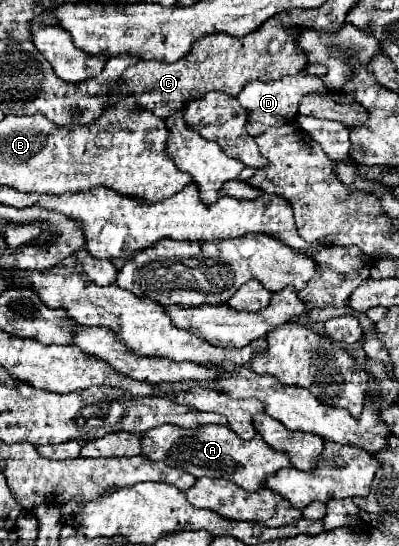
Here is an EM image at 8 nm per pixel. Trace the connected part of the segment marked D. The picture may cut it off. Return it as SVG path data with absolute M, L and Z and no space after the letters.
M298 73L292 77L280 77L276 81L250 81L238 95L240 105L248 111L248 121L246 121L248 135L258 137L268 127L284 125L290 119L294 119L298 115L298 105L302 101L302 97L306 97L310 93L326 93L326 85L316 75Z

